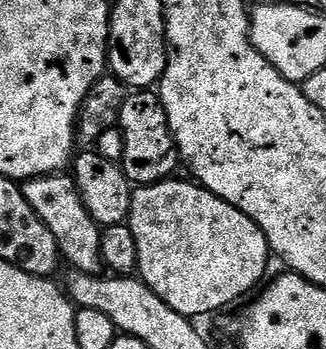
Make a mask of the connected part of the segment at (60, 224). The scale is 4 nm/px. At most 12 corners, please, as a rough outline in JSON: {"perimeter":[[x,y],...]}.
{"perimeter":[[72,176],[21,185],[64,264],[100,274],[102,226]]}

